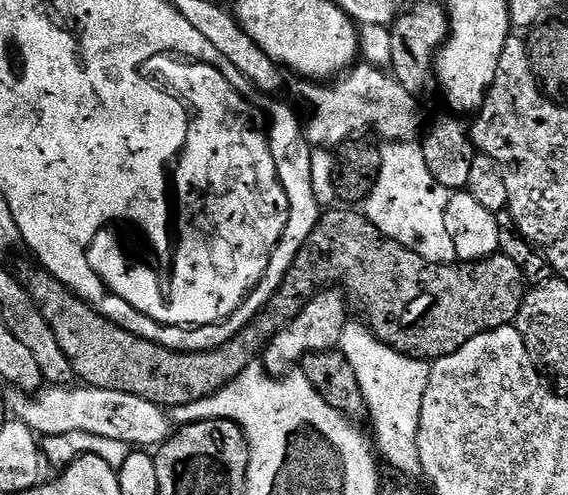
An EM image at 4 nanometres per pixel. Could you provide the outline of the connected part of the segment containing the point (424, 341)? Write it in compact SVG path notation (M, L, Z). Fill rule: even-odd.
M331 208L320 213L319 223L313 228L313 232L309 232L309 240L301 244L297 260L289 264L289 272L285 272L285 280L281 280L281 288L273 292L269 304L265 304L262 312L249 325L241 328L241 332L234 334L215 350L170 350L159 342L150 342L147 338L137 336L106 318L98 308L91 306L65 284L61 284L61 280L54 278L48 270L27 270L21 274L21 278L41 316L45 316L45 320L53 328L53 336L57 336L61 352L69 356L69 364L80 383L102 390L125 392L129 396L141 396L141 400L149 400L149 404L164 408L193 404L225 388L225 384L232 382L249 363L262 355L273 336L280 334L298 316L306 299L331 287L341 291L350 313L354 317L356 314L359 317L356 319L376 338L410 358L444 358L469 344L469 340L514 323L529 286L523 281L521 268L513 264L509 256L498 253L476 262L430 262L405 244L385 236L385 232L381 232L367 219L366 213L359 211L358 214L355 211L358 209L355 208L337 209Z

